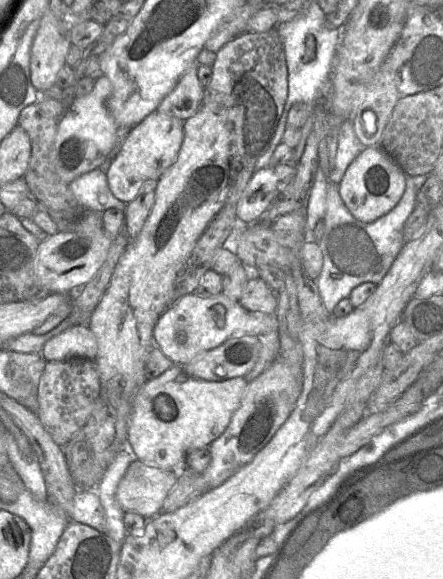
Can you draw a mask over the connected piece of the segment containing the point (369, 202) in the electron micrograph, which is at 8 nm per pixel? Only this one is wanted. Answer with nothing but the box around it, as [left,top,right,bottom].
[338,146,406,223]

